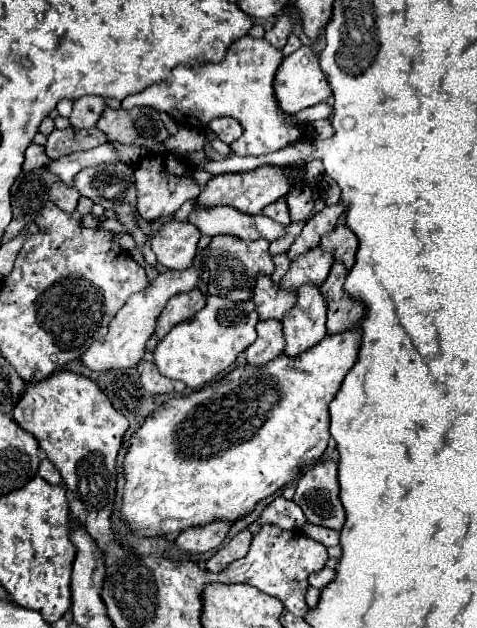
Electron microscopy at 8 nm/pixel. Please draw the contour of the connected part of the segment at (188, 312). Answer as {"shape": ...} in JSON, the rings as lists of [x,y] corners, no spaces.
{"shape":[[[194,289],[190,293],[174,295],[168,301],[168,305],[164,307],[164,313],[156,321],[154,335],[158,337],[158,341],[162,341],[162,337],[168,335],[174,325],[194,317],[194,313],[198,313],[204,305],[206,305],[206,297],[204,297],[204,293],[200,289]]]}

